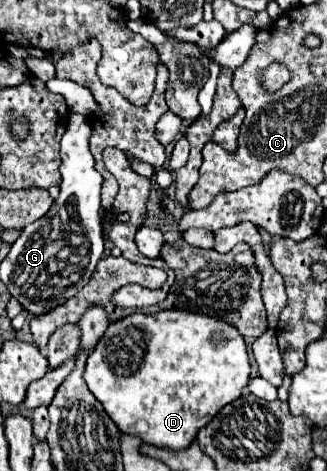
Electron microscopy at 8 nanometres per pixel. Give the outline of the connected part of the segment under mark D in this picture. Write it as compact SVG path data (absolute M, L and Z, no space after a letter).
M161 310L155 314L137 312L111 322L89 354L85 368L89 390L121 432L139 436L153 446L175 450L187 448L197 432L207 426L223 406L235 402L247 386L249 376L249 354L241 332L229 322L185 310Z

